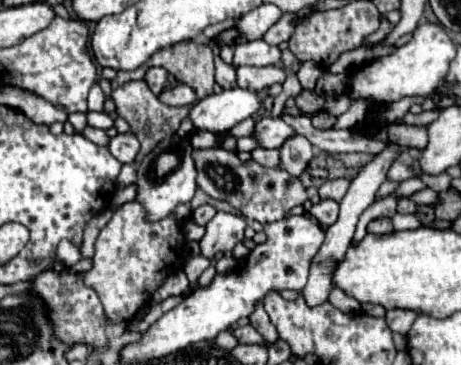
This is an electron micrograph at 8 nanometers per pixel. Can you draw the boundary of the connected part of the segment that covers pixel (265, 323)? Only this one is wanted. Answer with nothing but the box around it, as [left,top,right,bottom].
[248,302,278,344]

